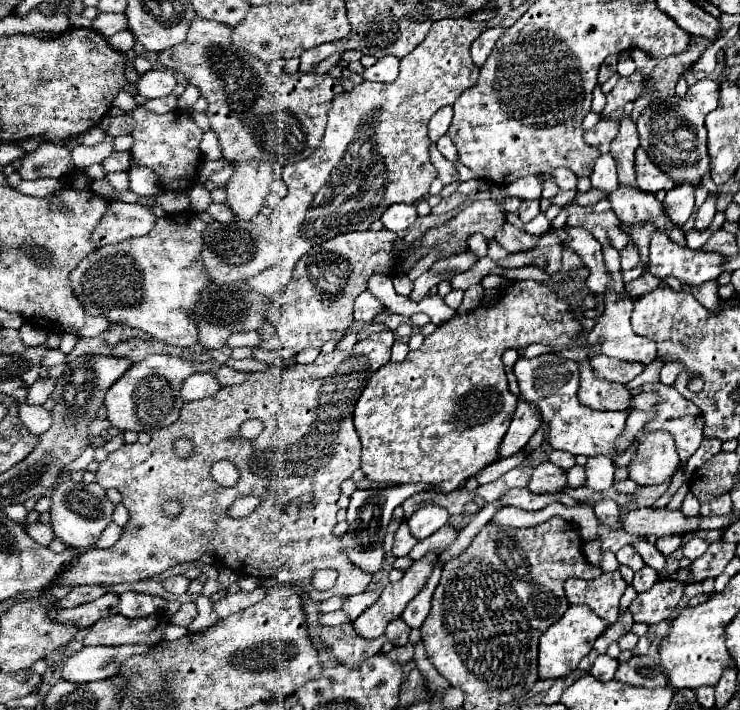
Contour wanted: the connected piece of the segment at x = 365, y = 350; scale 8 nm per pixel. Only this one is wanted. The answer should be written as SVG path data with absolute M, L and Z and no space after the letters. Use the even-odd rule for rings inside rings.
M378 331L368 335L362 343L356 343L354 349L348 353L334 349L328 355L318 355L318 359L310 365L296 363L284 371L266 369L252 373L246 383L222 387L214 397L186 401L182 405L178 421L152 433L152 441L148 445L124 445L122 449L110 453L96 471L96 483L104 489L116 487L122 493L122 503L130 511L130 519L118 543L108 549L90 547L82 551L66 567L66 573L62 573L58 581L54 581L54 585L112 585L124 581L154 579L174 565L192 563L198 561L202 555L210 553L224 567L232 569L238 575L275 577L281 584L302 589L314 601L324 601L332 595L358 595L366 591L372 575L358 569L358 565L354 565L342 553L342 545L338 537L334 537L332 529L338 523L336 501L340 497L340 483L344 479L350 479L352 473L360 467L360 439L352 423L354 403L358 401L370 377L390 361L392 343L392 331ZM254 417L264 423L264 431L258 439L244 439L240 435L240 425L246 419ZM182 437L192 441L192 451L184 459L180 459L174 451L174 441ZM222 459L234 463L240 471L240 479L234 487L222 487L210 475L212 463ZM278 487L284 487L282 495L276 493ZM242 495L254 495L262 501L250 515L234 519L228 515L228 509ZM172 499L178 499L184 505L184 511L174 519L162 515L162 503ZM318 569L338 571L334 587L324 593L318 593L312 587L312 577Z

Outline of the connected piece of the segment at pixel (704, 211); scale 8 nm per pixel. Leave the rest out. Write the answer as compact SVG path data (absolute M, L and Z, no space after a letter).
M708 195L708 199L706 199L706 203L700 207L700 211L698 211L698 217L696 217L696 229L708 229L710 227L710 223L712 223L712 219L714 219L714 215L716 215L716 199L718 199L718 195Z

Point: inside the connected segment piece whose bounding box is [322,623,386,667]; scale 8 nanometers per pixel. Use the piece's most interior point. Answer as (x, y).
(343, 642)

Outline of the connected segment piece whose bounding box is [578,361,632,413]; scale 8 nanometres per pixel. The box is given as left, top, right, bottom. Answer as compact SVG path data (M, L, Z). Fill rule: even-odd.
M590 361L580 363L578 399L582 405L592 407L592 409L602 409L602 411L612 409L612 411L632 413L632 409L628 407L628 401L632 399L630 389L626 389L622 383L600 381L592 371Z

